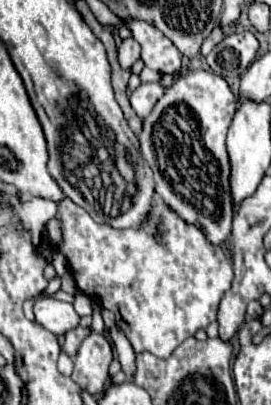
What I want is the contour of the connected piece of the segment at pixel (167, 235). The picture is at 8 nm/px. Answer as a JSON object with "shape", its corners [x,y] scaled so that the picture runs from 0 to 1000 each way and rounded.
{"shape":[[[244,486],[221,496],[207,536],[229,546],[236,580],[221,625],[295,723],[428,778],[428,802],[465,822],[502,872],[554,867],[576,881],[620,881],[679,837],[708,832],[731,812],[760,812],[797,788],[797,758],[863,684],[856,644],[731,560],[679,551],[635,516],[576,506],[524,565],[413,565],[406,556],[347,551],[303,511]]]}

